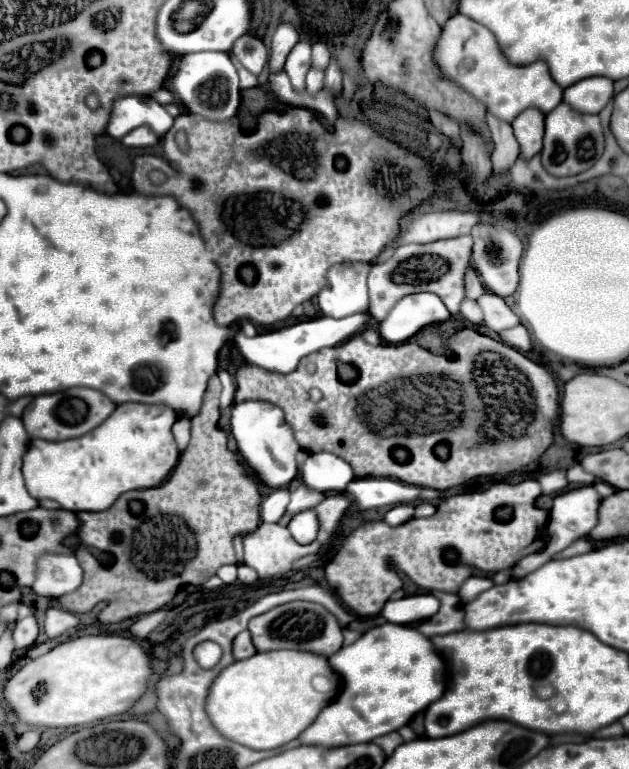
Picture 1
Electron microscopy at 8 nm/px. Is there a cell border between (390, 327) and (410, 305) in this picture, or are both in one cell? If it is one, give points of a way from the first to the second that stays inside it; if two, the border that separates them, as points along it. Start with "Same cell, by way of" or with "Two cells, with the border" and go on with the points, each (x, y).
Same cell, by way of (399, 316)

